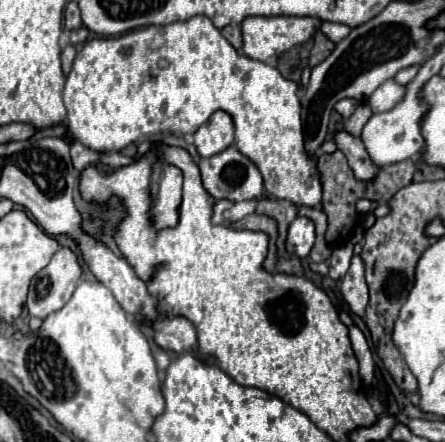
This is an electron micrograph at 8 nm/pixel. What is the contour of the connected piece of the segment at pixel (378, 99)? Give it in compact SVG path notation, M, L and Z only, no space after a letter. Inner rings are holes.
M388 80L388 82L384 82L382 86L378 86L372 92L372 96L368 100L368 106L372 108L374 114L388 112L388 110L392 110L404 98L404 92L406 92L404 86L396 84L394 80Z

